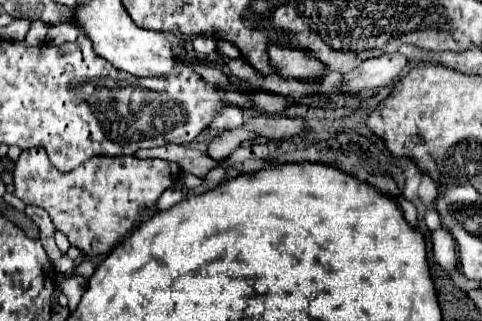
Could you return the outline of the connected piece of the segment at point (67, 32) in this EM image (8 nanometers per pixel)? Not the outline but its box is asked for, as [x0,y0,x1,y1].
[48,24,80,44]

